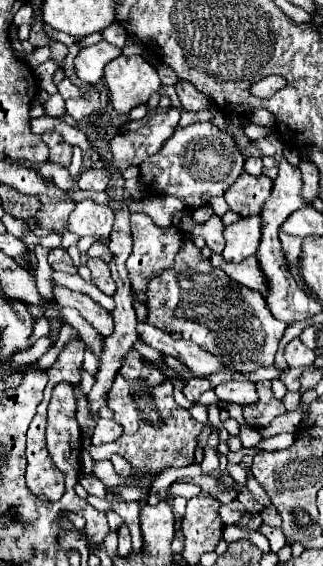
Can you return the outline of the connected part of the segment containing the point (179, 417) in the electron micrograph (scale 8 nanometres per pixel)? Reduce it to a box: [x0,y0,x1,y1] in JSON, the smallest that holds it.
[89,351,203,479]

